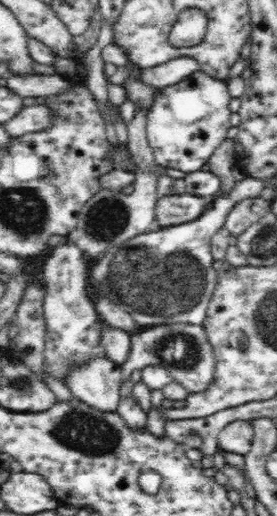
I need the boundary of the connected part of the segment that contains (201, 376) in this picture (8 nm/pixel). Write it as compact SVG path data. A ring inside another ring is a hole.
M188 323L156 325L131 335L131 341L131 352L124 362L124 377L130 377L133 370L142 370L148 364L160 364L171 371L174 381L189 394L207 392L214 383L217 359L203 326Z

